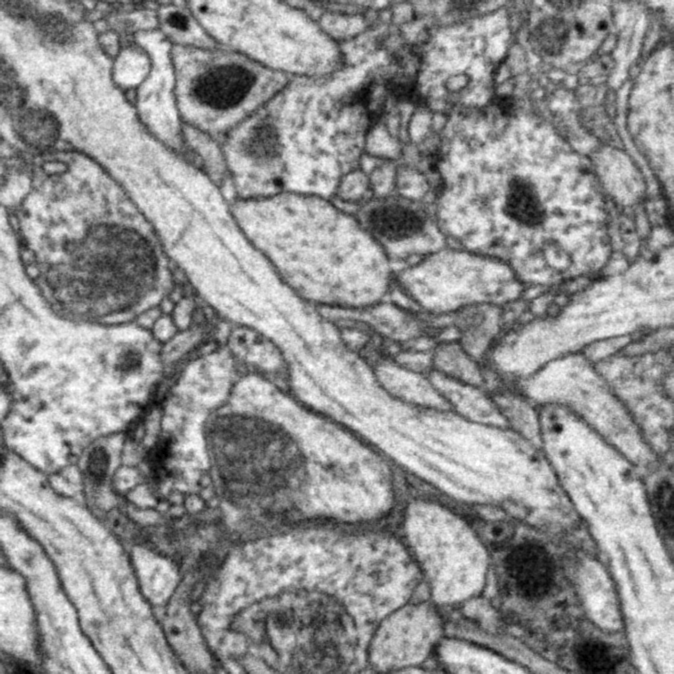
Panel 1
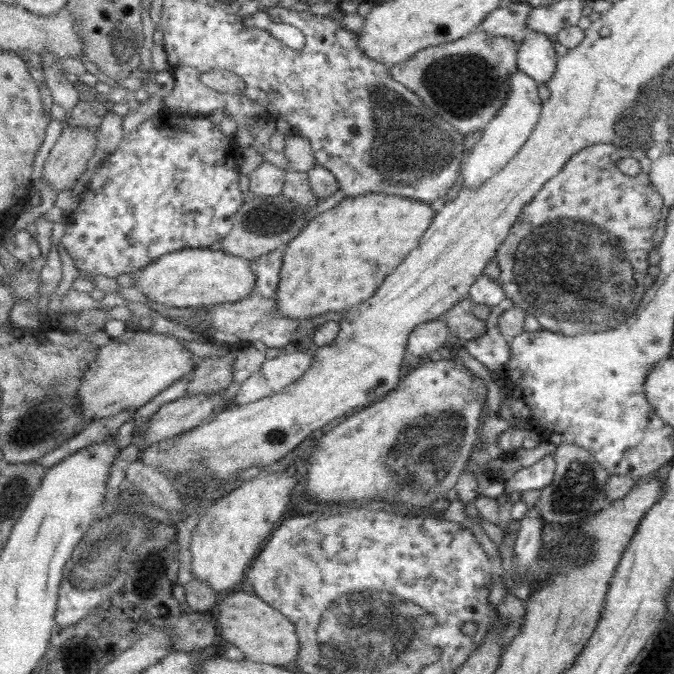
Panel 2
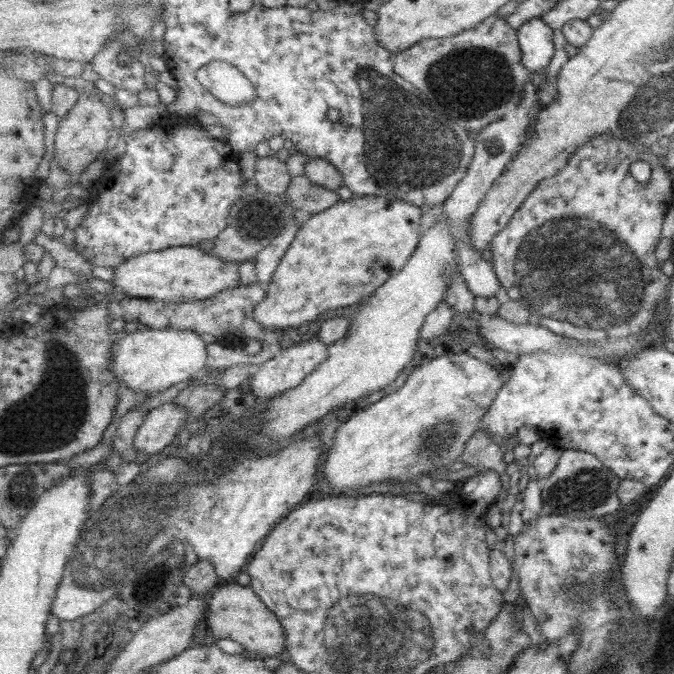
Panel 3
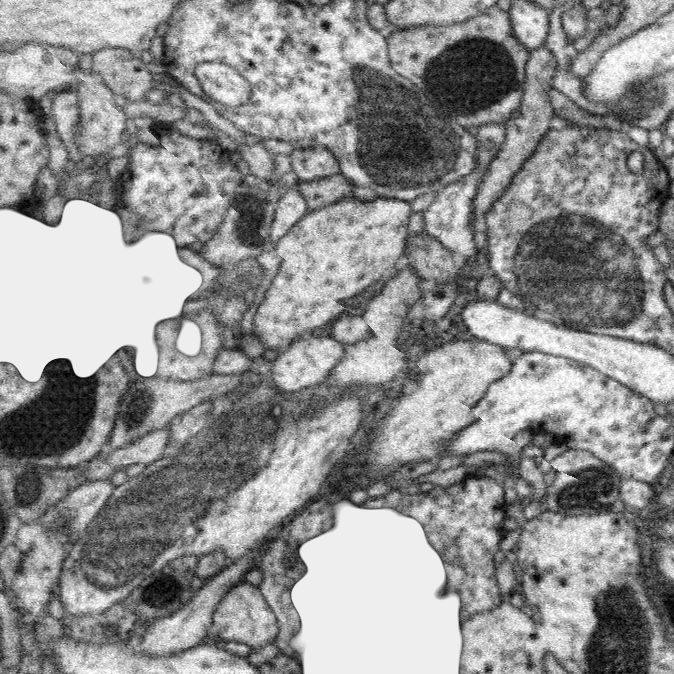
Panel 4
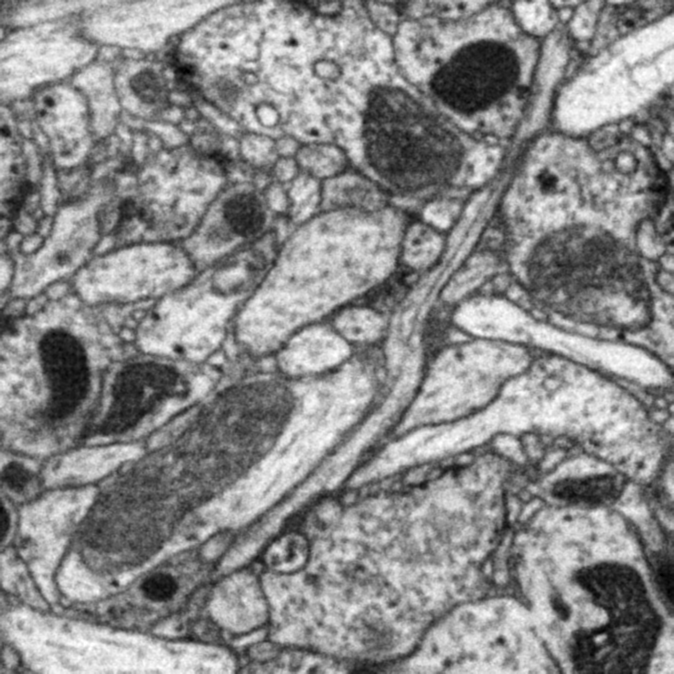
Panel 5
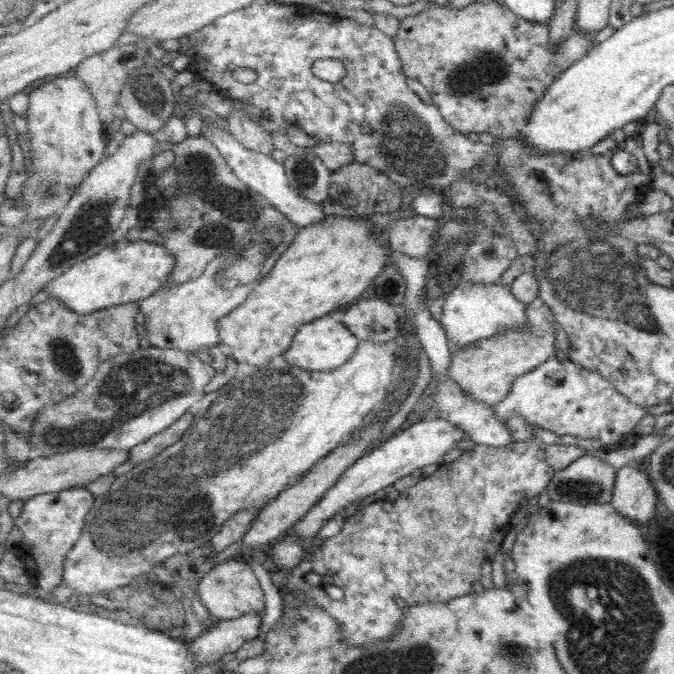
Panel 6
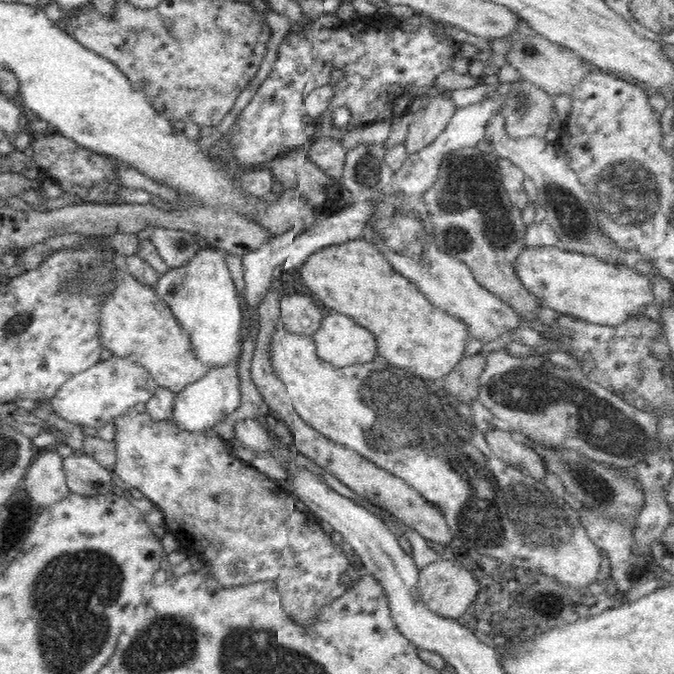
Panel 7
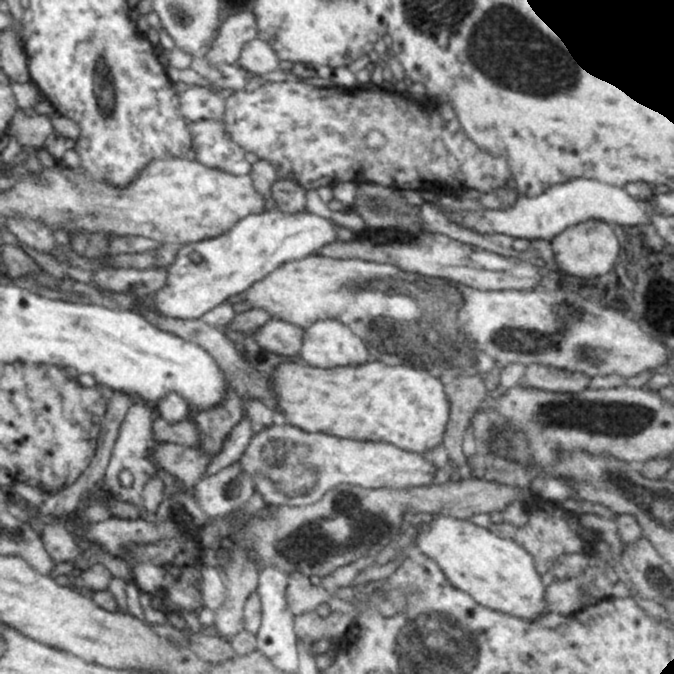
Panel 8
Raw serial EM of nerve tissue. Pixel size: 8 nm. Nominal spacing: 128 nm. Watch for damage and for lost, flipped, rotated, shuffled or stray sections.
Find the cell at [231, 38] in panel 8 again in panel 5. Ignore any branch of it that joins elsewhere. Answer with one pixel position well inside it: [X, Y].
[632, 504]

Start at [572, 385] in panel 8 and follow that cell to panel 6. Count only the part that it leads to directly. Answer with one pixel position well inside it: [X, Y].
[145, 452]

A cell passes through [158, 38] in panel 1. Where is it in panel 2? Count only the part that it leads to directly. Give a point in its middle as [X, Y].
[500, 143]

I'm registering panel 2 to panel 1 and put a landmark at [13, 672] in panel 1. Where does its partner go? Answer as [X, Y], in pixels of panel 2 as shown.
[660, 672]

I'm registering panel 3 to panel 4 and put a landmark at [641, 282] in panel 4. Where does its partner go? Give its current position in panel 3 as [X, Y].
[646, 286]

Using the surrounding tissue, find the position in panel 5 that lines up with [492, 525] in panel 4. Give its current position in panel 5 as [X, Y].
[487, 521]

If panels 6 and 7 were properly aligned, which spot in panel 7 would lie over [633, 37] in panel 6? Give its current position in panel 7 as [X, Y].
[40, 31]

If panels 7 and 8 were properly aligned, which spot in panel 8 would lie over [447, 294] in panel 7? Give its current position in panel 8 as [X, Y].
[380, 450]

